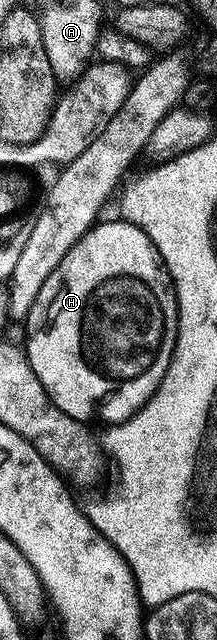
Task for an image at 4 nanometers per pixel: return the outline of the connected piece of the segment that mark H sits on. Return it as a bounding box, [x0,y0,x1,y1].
[26,219,176,423]

